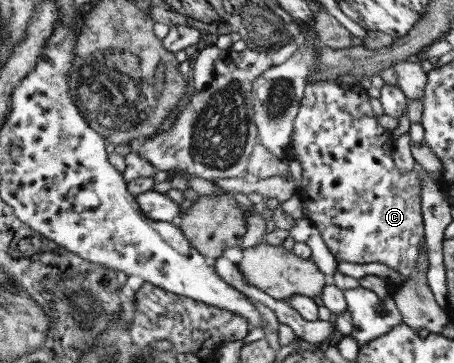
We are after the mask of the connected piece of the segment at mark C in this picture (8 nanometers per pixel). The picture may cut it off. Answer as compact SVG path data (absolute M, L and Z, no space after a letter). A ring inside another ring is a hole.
M321 80L309 83L306 90L305 98L302 102L299 117L296 119L295 135L291 145L291 154L294 159L298 159L304 168L303 184L299 188L299 194L302 195L307 203L309 203L309 218L321 229L325 241L333 255L340 262L348 262L353 264L371 264L383 263L404 276L406 282L411 277L419 273L418 262L420 261L422 250L425 250L425 215L422 213L422 179L420 178L420 170L415 169L413 172L402 172L395 161L396 146L400 141L395 140L393 132L387 130L381 120L377 118L377 112L373 108L371 96L367 91L367 96L355 92L355 90L343 88L335 80Z

